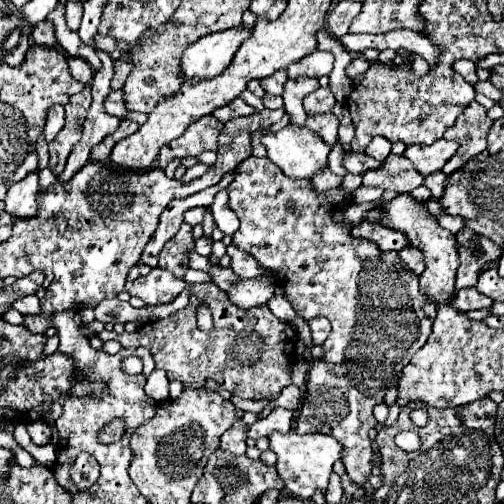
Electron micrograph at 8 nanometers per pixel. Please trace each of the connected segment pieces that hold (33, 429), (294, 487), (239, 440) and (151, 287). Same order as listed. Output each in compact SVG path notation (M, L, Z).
M34 421L34 423L28 423L26 425L28 429L28 435L32 439L34 445L48 445L50 439L52 439L52 431L50 431L50 425L44 423L44 421Z
M288 431L288 433L272 433L268 441L270 441L270 449L278 457L276 459L278 475L282 477L290 493L294 493L300 499L310 499L316 493L316 489L328 487L332 465L336 459L340 459L340 451L342 451L342 445L334 437L322 433L298 435L296 431Z
M236 421L236 425L232 425L232 429L228 429L222 435L220 449L230 451L234 455L244 455L246 453L246 439L248 439L248 425L244 421Z
M152 269L146 277L138 277L136 281L126 281L126 291L132 297L142 299L146 305L172 303L186 287L186 281L180 277L172 277L166 269Z

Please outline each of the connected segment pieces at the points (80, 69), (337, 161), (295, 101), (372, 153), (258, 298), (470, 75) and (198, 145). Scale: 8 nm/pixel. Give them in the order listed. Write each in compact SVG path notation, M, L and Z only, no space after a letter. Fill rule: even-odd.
M68 57L68 69L72 73L72 77L84 85L90 85L92 77L94 77L94 71L92 67L84 61L84 59L78 59L78 57Z
M338 143L338 145L334 145L332 147L332 151L330 151L330 155L328 155L328 169L332 171L332 173L336 173L336 175L340 175L340 177L344 177L348 171L344 169L344 165L342 165L342 145Z
M300 77L300 79L288 79L286 81L286 87L284 87L284 107L286 111L290 113L290 123L294 125L304 125L304 119L306 119L306 113L304 113L304 107L302 107L302 99L316 91L320 85L318 85L318 79L310 79L310 77Z
M374 137L364 153L368 153L368 157L374 157L376 161L384 161L390 155L390 147L392 143L384 141L384 137Z
M194 251L188 253L188 257L190 257L190 267L206 271L212 277L212 281L228 295L228 299L236 303L240 309L264 305L274 295L274 283L266 275L256 279L244 279L244 277L236 277L232 269L224 269L218 263L210 263L206 257Z
M466 59L456 61L454 71L460 73L460 75L470 83L470 85L476 85L476 83L478 83L478 77L476 77L476 65L474 65L472 61L466 61Z
M206 115L192 123L186 133L168 145L160 149L158 155L158 167L164 169L172 159L186 159L186 157L198 157L204 151L216 151L218 149L218 133L222 131L222 123L214 115Z

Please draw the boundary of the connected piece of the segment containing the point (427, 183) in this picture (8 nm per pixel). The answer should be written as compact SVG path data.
M436 173L436 175L428 175L424 177L424 187L430 189L434 199L440 199L444 193L444 185L446 185L446 175L444 173Z

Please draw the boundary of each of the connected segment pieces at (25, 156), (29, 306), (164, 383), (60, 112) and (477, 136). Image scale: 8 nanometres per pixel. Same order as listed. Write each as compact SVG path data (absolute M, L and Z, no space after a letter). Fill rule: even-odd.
M28 149L28 153L20 153L20 165L16 165L16 173L12 173L12 181L24 179L30 171L38 171L38 157Z
M28 295L24 299L14 301L12 307L18 309L22 315L26 315L26 313L38 313L40 311L40 299L36 295Z
M154 369L154 371L148 375L144 389L146 389L146 395L148 395L150 399L158 401L158 403L164 401L164 399L168 399L168 377L166 377L166 373Z
M54 105L54 107L48 109L48 115L46 115L46 127L44 127L46 141L52 143L62 127L64 127L64 107L62 105Z
M472 101L468 109L456 119L456 125L444 133L444 139L460 143L460 149L456 151L456 157L444 165L444 173L452 175L456 169L460 169L466 161L476 157L486 149L486 135L492 127L492 121L486 117L486 109Z

